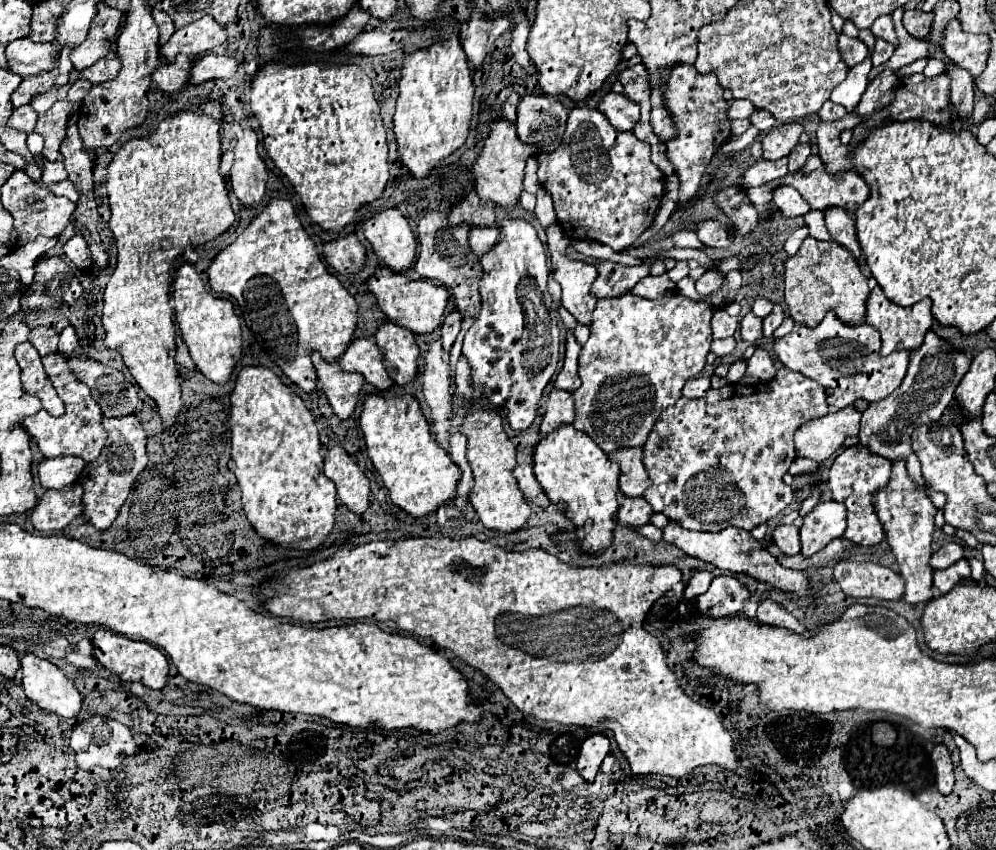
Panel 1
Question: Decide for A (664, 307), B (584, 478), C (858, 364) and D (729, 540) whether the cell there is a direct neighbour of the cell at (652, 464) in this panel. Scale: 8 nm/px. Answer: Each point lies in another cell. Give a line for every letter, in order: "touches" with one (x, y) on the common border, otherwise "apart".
A: touches (657, 419)
B: apart
C: touches (815, 380)
D: touches (709, 531)

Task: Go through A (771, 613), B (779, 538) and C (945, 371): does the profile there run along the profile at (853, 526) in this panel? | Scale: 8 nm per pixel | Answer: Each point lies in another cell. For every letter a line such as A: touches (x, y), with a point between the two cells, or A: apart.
A: apart
B: apart
C: touches (875, 453)

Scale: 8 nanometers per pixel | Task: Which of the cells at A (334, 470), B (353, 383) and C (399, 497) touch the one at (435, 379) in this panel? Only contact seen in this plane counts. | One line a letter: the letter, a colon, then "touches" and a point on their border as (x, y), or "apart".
A: apart
B: apart
C: touches (437, 441)

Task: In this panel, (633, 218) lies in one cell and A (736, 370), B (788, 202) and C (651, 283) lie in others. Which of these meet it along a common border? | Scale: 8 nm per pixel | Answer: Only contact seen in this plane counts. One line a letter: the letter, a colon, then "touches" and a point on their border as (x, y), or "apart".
A: apart
B: apart
C: apart

